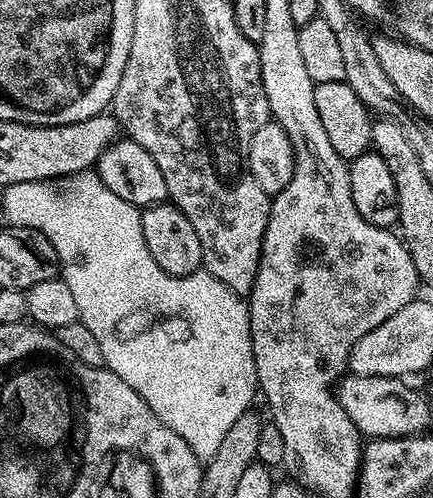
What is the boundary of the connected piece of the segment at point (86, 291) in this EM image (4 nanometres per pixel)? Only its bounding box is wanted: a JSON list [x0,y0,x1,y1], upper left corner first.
[21,170,259,461]

